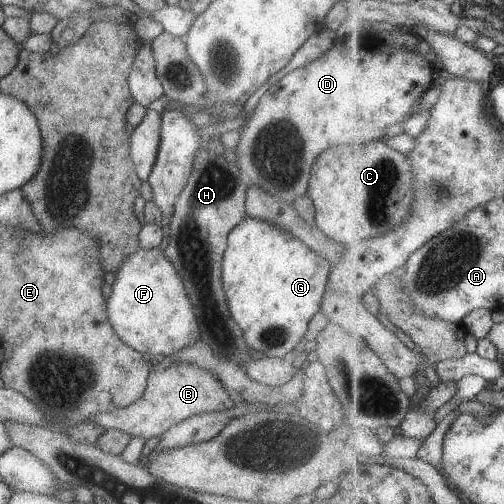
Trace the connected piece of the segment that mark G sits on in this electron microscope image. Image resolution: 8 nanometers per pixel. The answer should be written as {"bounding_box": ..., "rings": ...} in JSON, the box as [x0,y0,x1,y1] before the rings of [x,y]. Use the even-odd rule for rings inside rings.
{"bounding_box":[220,217,331,358],"rings":[[[248,217],[229,232],[225,244],[220,280],[231,320],[241,330],[244,344],[254,355],[286,358],[297,344],[303,342],[308,323],[319,311],[331,262],[319,257],[287,232]]]}

